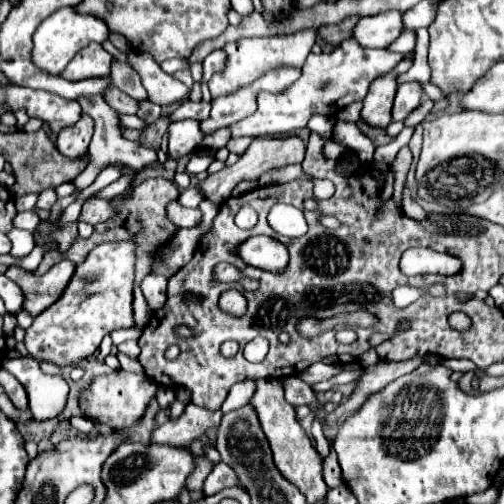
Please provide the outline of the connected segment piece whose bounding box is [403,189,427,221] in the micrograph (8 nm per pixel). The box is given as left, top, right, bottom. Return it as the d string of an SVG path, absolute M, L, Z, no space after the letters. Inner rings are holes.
M403 189L403 211L409 219L415 219L415 221L425 221L427 219L427 213L409 197L407 189Z

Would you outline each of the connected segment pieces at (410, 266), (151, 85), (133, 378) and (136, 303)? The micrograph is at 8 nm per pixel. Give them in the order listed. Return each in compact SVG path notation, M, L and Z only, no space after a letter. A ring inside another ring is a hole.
M410 248L405 251L400 259L400 269L407 276L439 274L451 276L461 270L461 261L435 253L431 249Z
M129 51L127 57L131 67L141 75L143 87L147 89L151 103L167 107L179 103L183 97L189 95L189 87L177 81L175 77L167 75L165 71L161 71L151 55L141 51Z
M113 371L103 377L95 377L89 391L81 395L81 409L97 419L99 423L109 425L111 429L123 429L133 425L145 411L149 399L155 395L155 383L147 379L145 373L125 373L125 371Z
M135 287L135 293L133 293L133 311L135 311L135 327L143 329L151 319L151 309L147 307L145 297L139 287Z

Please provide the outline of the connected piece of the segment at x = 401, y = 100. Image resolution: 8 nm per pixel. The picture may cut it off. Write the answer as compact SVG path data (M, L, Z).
M417 81L399 85L395 101L393 101L393 121L405 121L407 115L421 105L421 97L423 93Z

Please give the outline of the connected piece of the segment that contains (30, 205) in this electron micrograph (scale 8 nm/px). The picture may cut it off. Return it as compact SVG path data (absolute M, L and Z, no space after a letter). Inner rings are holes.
M29 193L29 195L23 195L23 197L15 199L17 211L33 211L35 205L37 205L37 199L39 199L39 193Z

